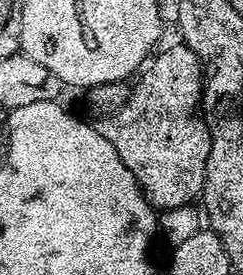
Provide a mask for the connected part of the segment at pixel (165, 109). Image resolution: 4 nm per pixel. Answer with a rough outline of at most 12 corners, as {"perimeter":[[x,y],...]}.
{"perimeter":[[162,49],[94,125],[156,211],[204,192],[200,60]]}

